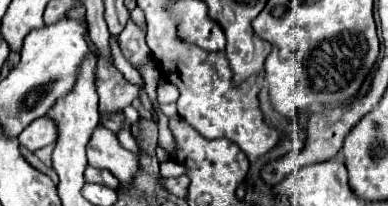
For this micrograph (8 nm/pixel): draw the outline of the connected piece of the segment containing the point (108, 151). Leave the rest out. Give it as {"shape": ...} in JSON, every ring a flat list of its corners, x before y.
{"shape":[[98,125,92,131,86,153,88,153,88,163,92,167,112,171,120,179,120,187,126,187,138,171,138,157,126,151,120,145,116,133,104,129,102,125]]}

